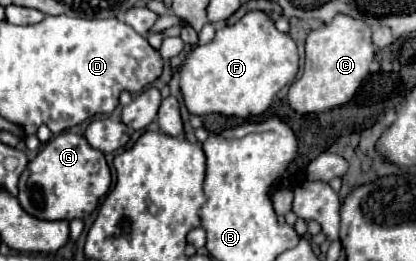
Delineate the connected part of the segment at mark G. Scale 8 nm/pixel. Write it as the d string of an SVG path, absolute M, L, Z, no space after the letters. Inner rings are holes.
M60 133L42 145L38 155L28 163L28 167L20 175L18 201L24 211L38 219L84 219L98 207L98 201L108 193L110 181L112 175L104 153L94 149L78 133Z

